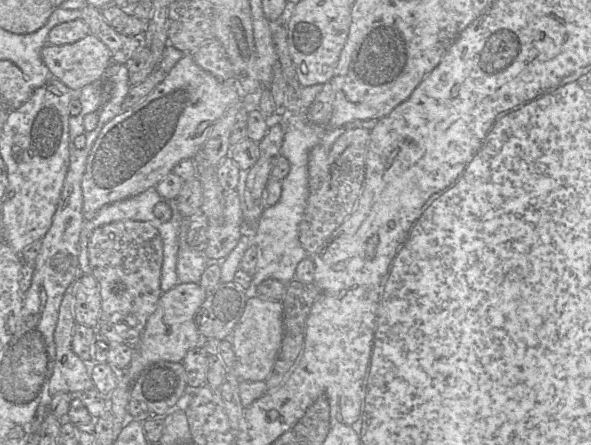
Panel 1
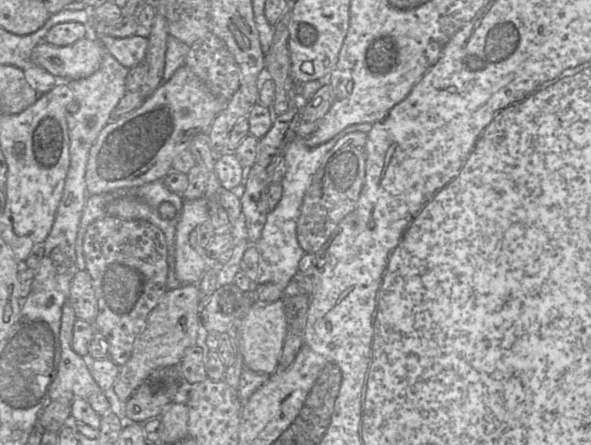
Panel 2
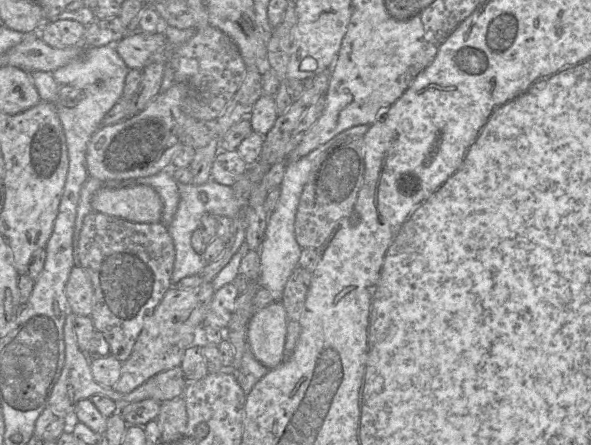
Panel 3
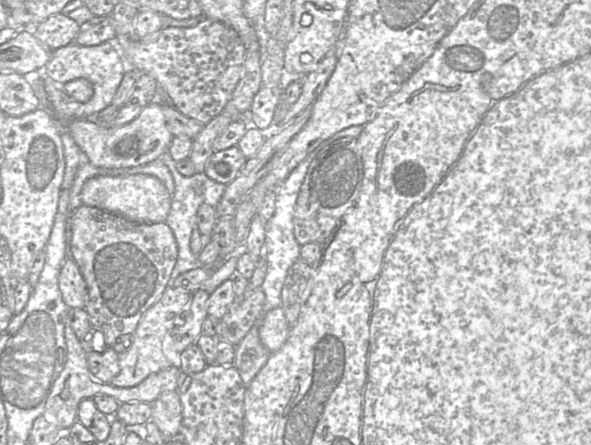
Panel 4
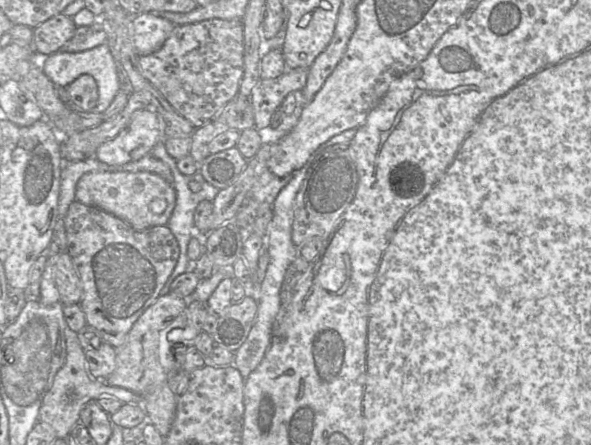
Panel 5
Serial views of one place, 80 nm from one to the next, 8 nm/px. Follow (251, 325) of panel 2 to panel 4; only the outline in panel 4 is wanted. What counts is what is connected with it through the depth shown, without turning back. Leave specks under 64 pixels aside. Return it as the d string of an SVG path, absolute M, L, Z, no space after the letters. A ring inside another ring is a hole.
M282 307L265 313L260 319L259 337L270 353L281 349L289 336L290 329Z

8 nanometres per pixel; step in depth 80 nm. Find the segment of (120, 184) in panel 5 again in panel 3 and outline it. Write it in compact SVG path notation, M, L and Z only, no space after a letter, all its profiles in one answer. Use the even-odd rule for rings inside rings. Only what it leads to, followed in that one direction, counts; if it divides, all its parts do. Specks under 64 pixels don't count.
M131 184L124 188L100 188L91 200L92 211L133 223L159 223L163 204L148 185Z

